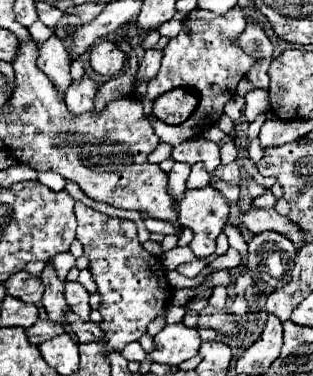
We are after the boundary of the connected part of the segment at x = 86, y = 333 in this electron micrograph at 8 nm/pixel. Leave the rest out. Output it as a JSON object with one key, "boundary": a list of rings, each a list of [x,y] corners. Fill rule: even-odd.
{"boundary":[[[69,311],[69,315],[65,315],[65,319],[69,319],[69,331],[73,331],[75,335],[77,335],[77,339],[79,341],[83,341],[83,343],[87,343],[87,341],[93,341],[95,339],[95,335],[93,335],[93,331],[97,331],[97,333],[101,333],[99,331],[99,325],[95,325],[93,321],[83,321],[83,319],[77,319],[77,315],[73,313],[73,311]]]}

